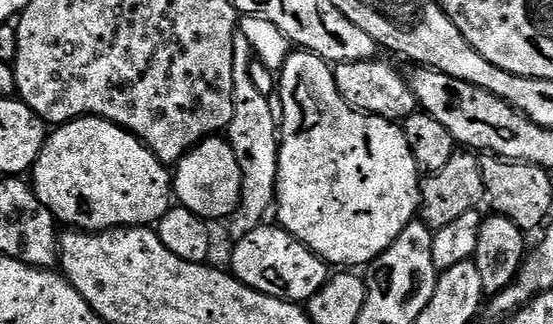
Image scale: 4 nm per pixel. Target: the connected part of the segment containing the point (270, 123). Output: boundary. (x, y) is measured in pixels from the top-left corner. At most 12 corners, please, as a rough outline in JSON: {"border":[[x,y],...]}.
{"border":[[233,33],[226,138],[241,171],[229,217],[235,242],[265,222],[278,184],[278,119]]}

